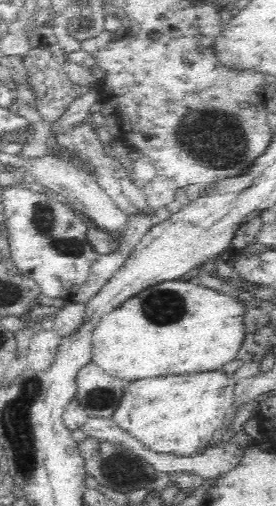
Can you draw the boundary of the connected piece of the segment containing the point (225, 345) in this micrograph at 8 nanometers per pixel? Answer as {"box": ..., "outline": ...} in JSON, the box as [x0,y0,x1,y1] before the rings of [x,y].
{"box":[90,278,244,384],"outline":[[[187,278],[159,283],[159,285],[154,285],[154,287],[149,287],[149,289],[141,291],[141,293],[137,293],[135,297],[131,297],[129,301],[125,301],[121,307],[102,315],[98,319],[92,328],[90,336],[92,341],[92,361],[97,363],[97,365],[100,365],[107,375],[123,380],[125,384],[131,384],[135,381],[147,378],[177,377],[177,375],[191,376],[197,375],[197,373],[201,374],[230,369],[236,364],[239,346],[243,343],[243,312],[244,309],[242,309],[242,305],[236,301],[236,298],[227,297],[218,291],[201,287]]]}

